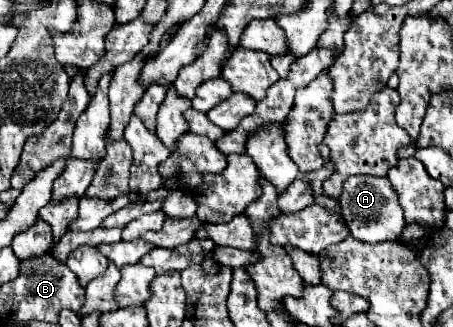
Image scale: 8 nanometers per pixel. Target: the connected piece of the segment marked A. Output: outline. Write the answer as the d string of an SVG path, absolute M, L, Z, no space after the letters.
M370 175L348 177L342 185L338 205L344 221L352 231L352 237L364 243L380 243L380 239L396 239L396 235L400 235L400 231L406 225L404 211L396 199L396 191L388 181L388 177L370 177Z

